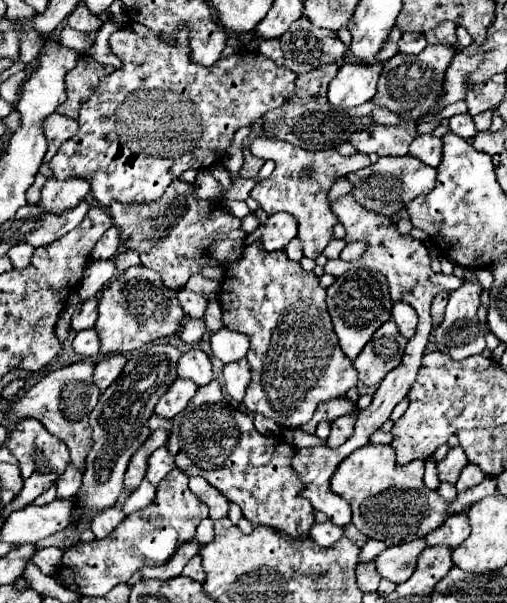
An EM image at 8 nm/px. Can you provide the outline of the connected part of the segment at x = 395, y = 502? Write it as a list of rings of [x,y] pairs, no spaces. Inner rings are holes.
[[[366,444],[336,468],[330,488],[352,506],[352,524],[362,534],[394,546],[424,538],[442,524],[446,504],[440,500],[438,492],[424,486],[422,478],[424,462],[414,460],[406,466],[398,466],[392,446]]]

